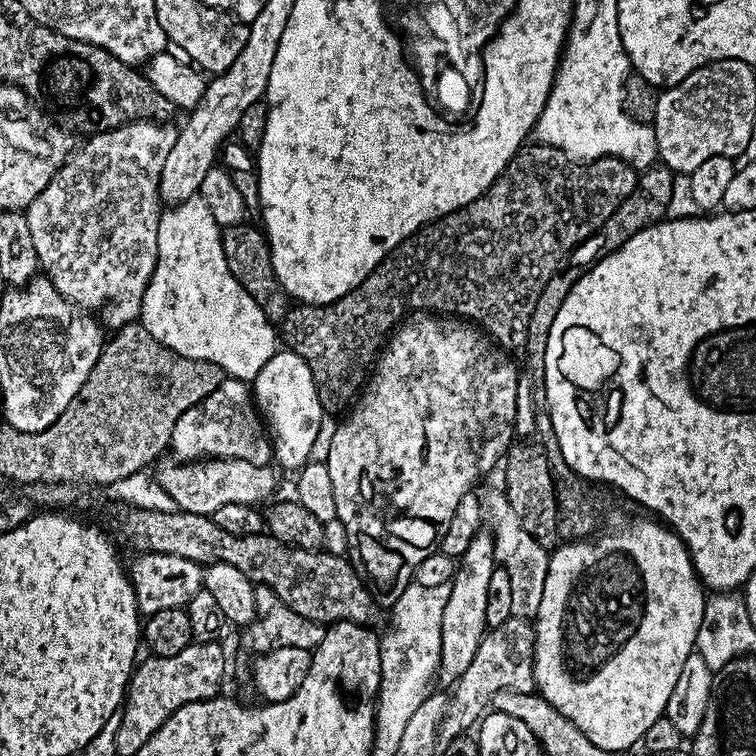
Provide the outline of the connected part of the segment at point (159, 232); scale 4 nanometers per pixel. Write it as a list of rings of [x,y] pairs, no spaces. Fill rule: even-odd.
[[[199,194],[176,202],[169,212],[167,209],[161,215],[160,223],[156,225],[156,241],[156,269],[144,291],[144,304],[138,317],[143,331],[186,358],[217,364],[221,373],[233,380],[255,381],[258,370],[262,370],[262,366],[266,366],[266,362],[270,362],[272,355],[278,351],[278,332],[272,329],[275,328],[273,321],[268,319],[258,302],[254,302],[254,298],[250,298],[250,294],[246,294],[246,290],[230,274],[224,257],[222,229],[214,222],[210,206],[206,206]]]

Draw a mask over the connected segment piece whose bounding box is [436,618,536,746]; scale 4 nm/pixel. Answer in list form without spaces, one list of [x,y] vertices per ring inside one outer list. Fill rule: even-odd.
[[[513,618],[485,635],[474,654],[474,662],[470,662],[468,669],[455,681],[452,704],[457,716],[449,714],[440,723],[437,745],[449,744],[451,740],[467,733],[467,728],[472,723],[475,725],[484,716],[492,703],[492,696],[503,688],[511,688],[513,692],[531,692],[535,689],[536,680],[532,676],[533,636],[533,625],[524,618]]]

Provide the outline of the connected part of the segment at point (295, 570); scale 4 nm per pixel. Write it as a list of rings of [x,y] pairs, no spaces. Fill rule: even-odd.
[[[216,525],[216,562],[234,566],[234,570],[248,577],[253,585],[274,590],[294,614],[315,620],[321,626],[331,626],[341,620],[368,626],[376,616],[376,604],[364,589],[361,573],[351,559],[343,555],[327,550],[291,548],[271,534],[235,536]]]

